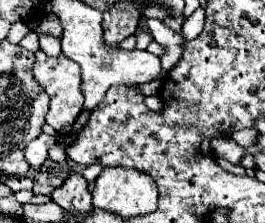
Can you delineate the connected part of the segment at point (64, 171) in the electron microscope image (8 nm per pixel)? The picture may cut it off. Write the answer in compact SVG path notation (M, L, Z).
M47 159L47 163L43 163L41 171L35 173L33 181L33 193L37 195L51 195L59 185L65 183L65 179L69 177L71 169L67 165L67 161L61 161L61 163L55 163L51 159Z

